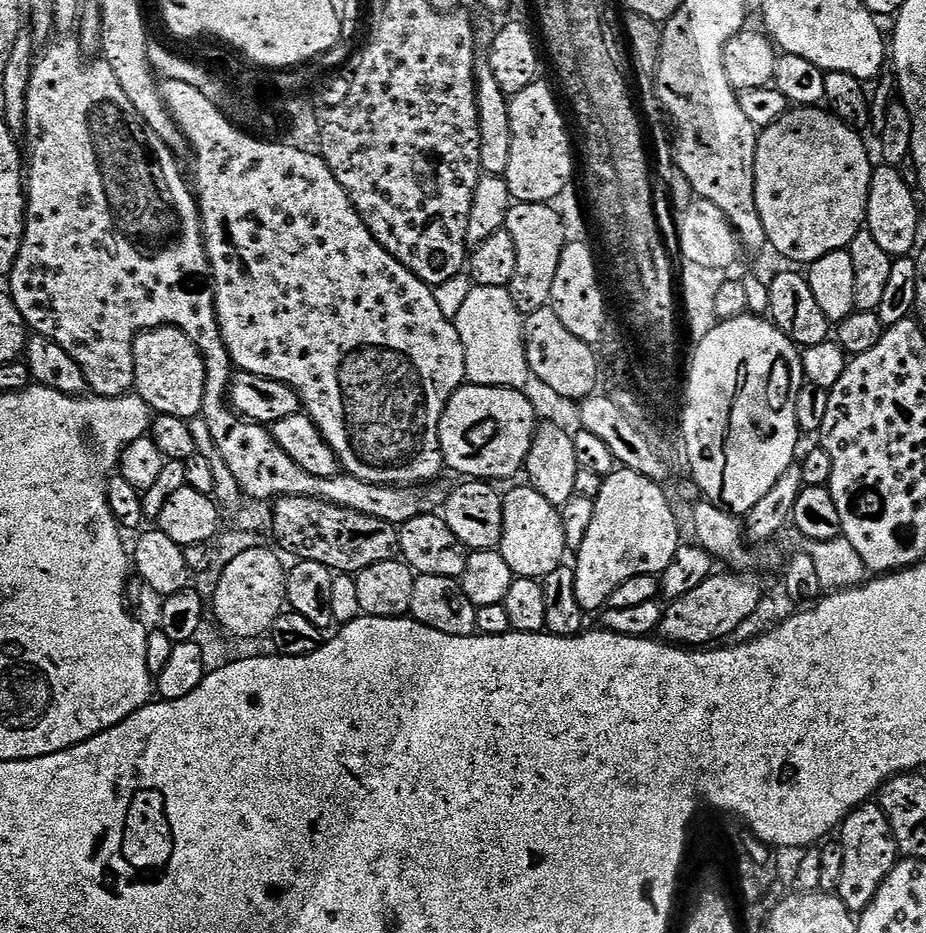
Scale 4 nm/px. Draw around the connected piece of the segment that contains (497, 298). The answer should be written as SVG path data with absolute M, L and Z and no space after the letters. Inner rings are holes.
M472 287L454 319L458 338L462 338L462 350L466 354L464 379L467 383L495 388L527 389L530 373L526 362L524 322L525 317L518 310L512 293L507 288Z

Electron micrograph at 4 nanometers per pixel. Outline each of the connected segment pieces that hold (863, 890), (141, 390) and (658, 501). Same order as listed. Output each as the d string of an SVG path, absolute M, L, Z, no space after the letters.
M879 803L862 804L849 814L838 829L838 841L842 846L842 876L838 881L835 895L854 914L859 914L874 902L874 894L886 882L890 870L898 863L894 830L881 810Z
M171 326L149 328L132 343L134 392L148 403L153 413L195 421L203 413L206 366L198 346L182 330Z
M617 467L611 474L603 477L601 490L595 499L594 519L590 522L590 530L586 530L586 538L582 538L582 546L575 549L574 592L578 594L578 606L586 614L599 613L608 604L610 594L626 582L626 578L638 578L638 574L659 576L674 562L674 554L680 548L680 524L676 521L677 509L669 500L669 493L650 477L644 477L632 469Z

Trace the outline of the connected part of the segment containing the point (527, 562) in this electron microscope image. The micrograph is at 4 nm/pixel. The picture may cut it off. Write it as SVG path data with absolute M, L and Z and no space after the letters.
M531 486L523 487L512 488L509 492L503 493L504 517L502 518L502 538L498 550L502 554L502 558L506 558L506 566L510 566L513 577L525 576L531 580L543 581L544 576L550 574L550 570L558 570L558 566L565 563L566 534L562 530L560 510L550 502L546 502L546 498L542 498L542 494L538 494L538 490L534 490Z

